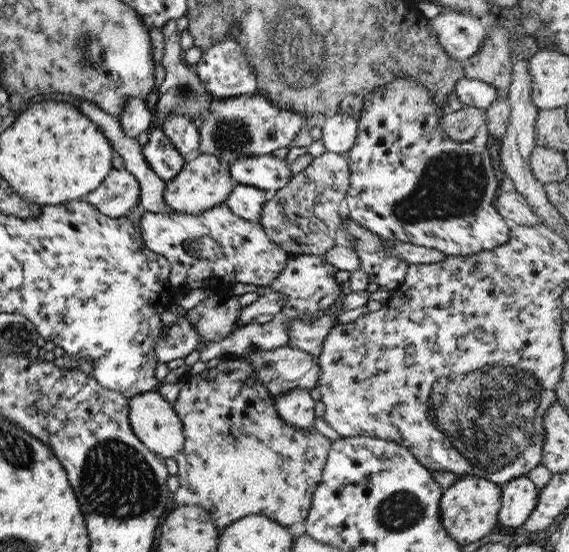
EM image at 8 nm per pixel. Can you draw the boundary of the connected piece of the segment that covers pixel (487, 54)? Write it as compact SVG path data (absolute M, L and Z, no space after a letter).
M498 16L489 18L481 47L461 63L465 78L495 86L496 99L507 96L512 80L511 43L503 22L504 19Z

